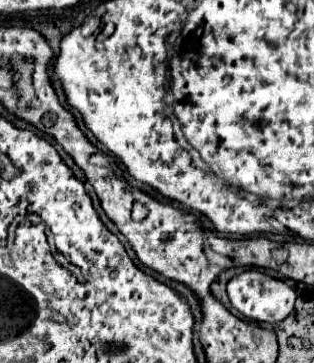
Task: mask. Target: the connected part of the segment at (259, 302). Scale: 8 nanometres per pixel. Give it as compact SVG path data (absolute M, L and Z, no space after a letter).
M255 269L235 275L227 283L227 295L229 295L233 309L237 309L241 315L245 315L247 319L257 321L257 323L279 323L279 321L283 321L293 311L295 297L297 297L295 291L285 281L275 279L275 277L261 273L261 271L255 271Z

